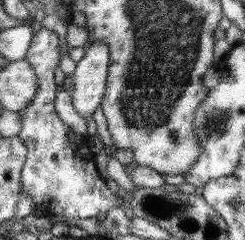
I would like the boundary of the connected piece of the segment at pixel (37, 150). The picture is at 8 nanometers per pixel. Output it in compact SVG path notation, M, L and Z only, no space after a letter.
M41 28L33 34L24 57L35 75L36 93L29 104L17 113L19 114L21 130L16 135L21 138L22 143L27 147L25 166L21 170L22 189L29 196L29 200L33 202L34 212L44 218L50 218L51 216L93 218L97 214L107 212L111 207L117 207L117 195L111 192L108 186L105 186L105 182L99 178L99 174L95 170L95 164L93 164L93 154L89 154L81 135L71 132L55 113L53 100L57 86L53 81L53 70L55 70L55 66L58 66L58 44L57 36L53 31Z

